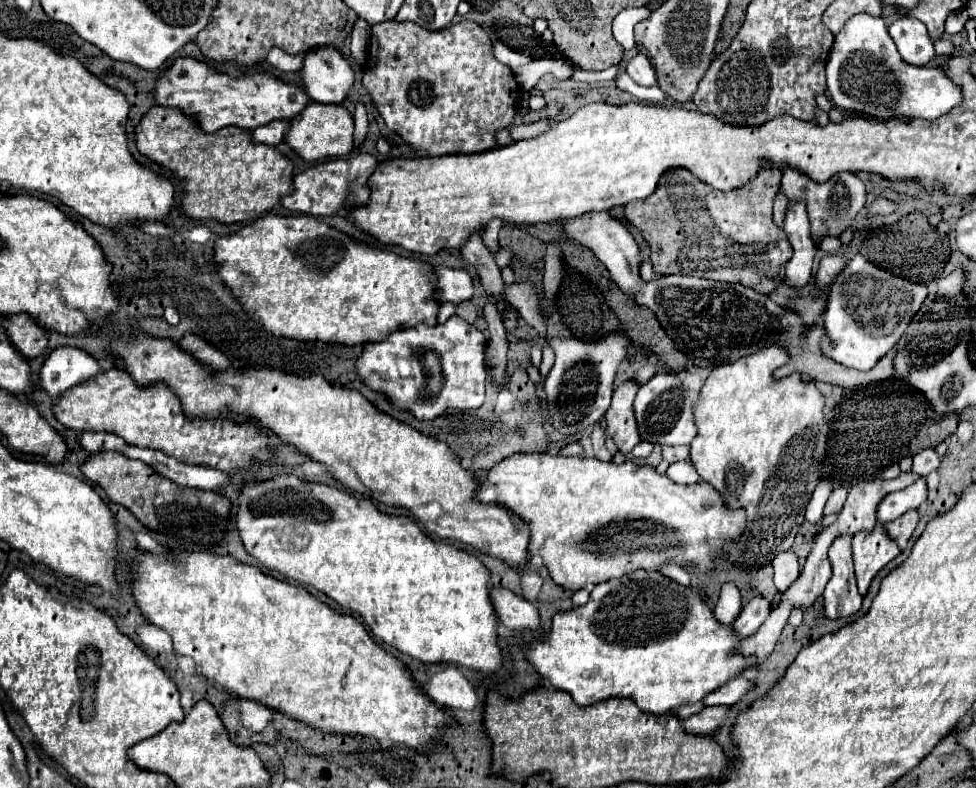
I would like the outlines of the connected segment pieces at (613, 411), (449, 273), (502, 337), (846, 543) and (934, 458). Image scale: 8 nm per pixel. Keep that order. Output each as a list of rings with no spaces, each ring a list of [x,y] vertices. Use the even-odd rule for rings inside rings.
[[[633,379],[623,381],[613,391],[611,407],[605,413],[607,435],[615,441],[621,453],[631,453],[633,447],[641,441],[637,421],[635,421],[635,411],[633,411],[633,401],[635,401],[637,391],[639,391],[637,381]]]
[[[437,265],[435,277],[437,277],[437,289],[435,289],[437,301],[463,303],[473,297],[473,281],[467,271]]]
[[[487,301],[483,307],[483,315],[485,315],[485,323],[489,329],[489,349],[487,349],[487,361],[493,367],[493,379],[495,383],[503,383],[505,379],[505,365],[507,365],[507,333],[505,327],[501,323],[501,315],[495,303]]]
[[[839,535],[829,547],[829,563],[833,575],[823,593],[823,607],[829,619],[841,619],[861,609],[861,595],[857,591],[853,559],[851,559],[851,535]]]
[[[923,449],[913,457],[913,471],[921,477],[927,477],[931,471],[939,467],[939,455],[935,449]]]

